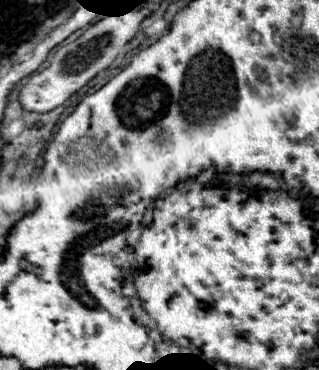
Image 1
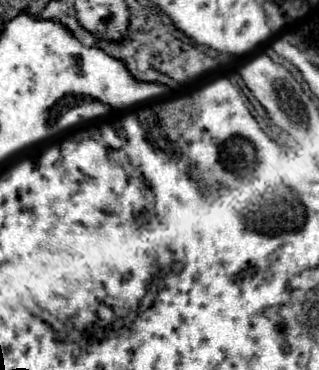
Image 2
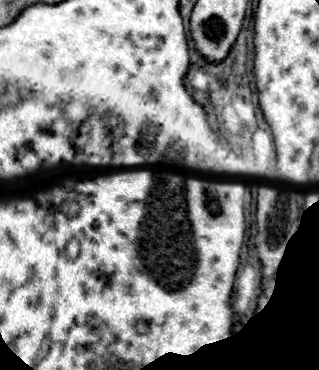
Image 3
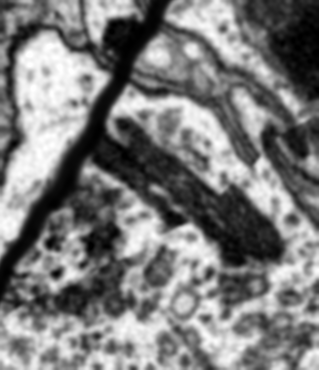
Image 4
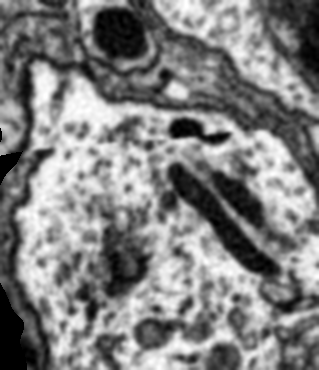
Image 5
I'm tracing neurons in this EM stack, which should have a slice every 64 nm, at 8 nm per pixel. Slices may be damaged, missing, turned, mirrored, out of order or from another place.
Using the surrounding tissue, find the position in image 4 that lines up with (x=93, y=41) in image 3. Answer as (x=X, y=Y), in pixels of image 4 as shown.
(x=52, y=134)

